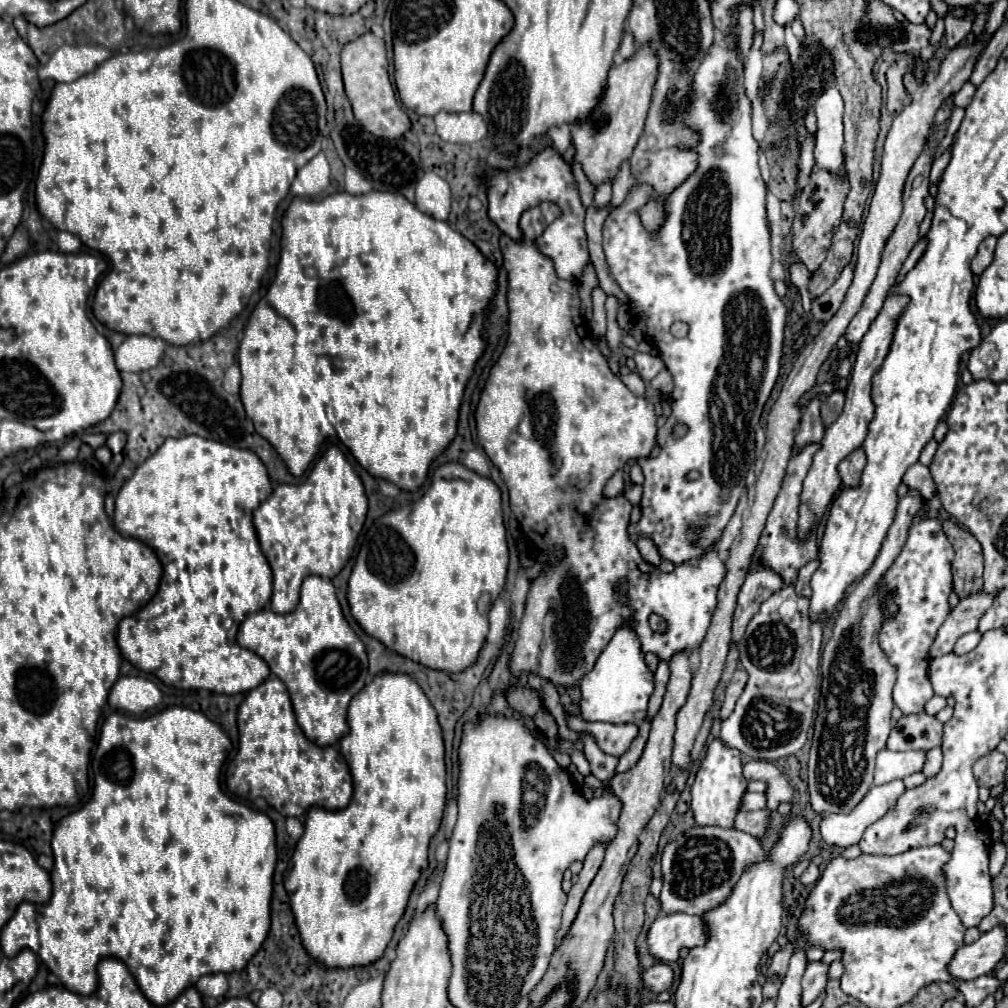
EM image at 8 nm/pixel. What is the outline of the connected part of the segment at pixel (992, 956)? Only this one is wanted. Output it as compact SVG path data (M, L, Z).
M995 927L983 933L971 945L963 945L947 965L949 975L955 981L971 981L981 975L993 973L995 965L1003 957L1007 947L1007 933L1003 927Z

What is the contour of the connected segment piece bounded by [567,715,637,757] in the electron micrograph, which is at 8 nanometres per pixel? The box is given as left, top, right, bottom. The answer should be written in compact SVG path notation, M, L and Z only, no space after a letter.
M579 715L577 717L567 717L567 723L575 731L587 731L587 735L595 735L595 741L599 743L599 749L609 753L609 755L615 755L615 757L621 757L629 749L631 741L637 735L637 725L635 723L623 723L623 725L591 723L591 721L581 719Z

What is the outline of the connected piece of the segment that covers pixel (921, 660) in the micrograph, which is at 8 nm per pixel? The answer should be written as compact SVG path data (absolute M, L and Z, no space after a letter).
M923 519L911 525L901 553L879 583L879 605L883 607L883 611L887 601L893 601L897 605L897 611L883 621L883 627L879 631L879 645L889 663L897 669L893 701L903 711L903 715L925 713L927 701L935 695L931 681L927 679L927 667L931 661L929 649L939 627L951 613L949 595L953 591L953 555L953 547L943 533L941 521Z

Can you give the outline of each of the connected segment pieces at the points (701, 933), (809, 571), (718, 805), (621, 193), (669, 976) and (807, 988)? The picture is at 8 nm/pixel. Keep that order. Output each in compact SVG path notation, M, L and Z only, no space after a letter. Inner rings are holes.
M661 913L649 929L649 947L659 961L677 961L683 947L699 947L707 943L707 925L701 915Z
M813 559L811 563L807 563L807 565L803 565L803 567L799 569L799 575L797 575L797 581L795 581L795 591L797 591L799 595L803 595L803 597L809 597L809 595L811 595L811 585L809 585L809 581L811 581L811 575L815 573L817 567L819 567L819 559Z
M713 739L707 747L705 759L697 771L695 783L691 787L691 809L695 813L697 825L715 825L715 827L735 827L735 817L741 807L741 799L747 791L747 779L743 777L741 753L733 747L727 747L721 739Z
M629 161L623 163L623 167L619 169L619 173L613 179L613 197L611 197L611 209L619 207L619 203L623 203L623 199L627 199L627 191L633 187L633 177L629 171Z
M657 963L657 965L649 967L649 969L645 969L641 973L641 977L643 977L643 983L647 987L651 987L651 991L661 993L661 991L669 991L673 987L675 971L667 963Z
M823 961L809 963L803 975L803 1005L809 1005L811 1001L815 1001L815 997L825 989L827 971L829 971L829 965Z

